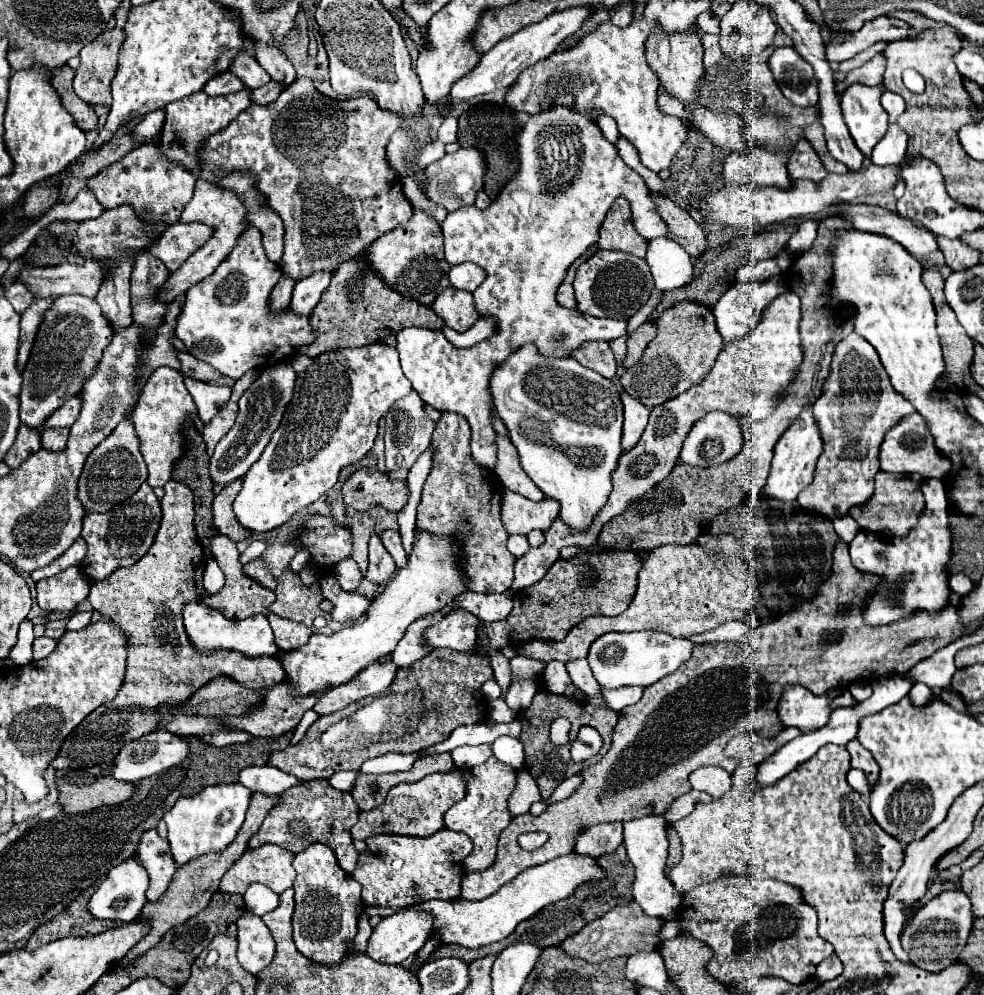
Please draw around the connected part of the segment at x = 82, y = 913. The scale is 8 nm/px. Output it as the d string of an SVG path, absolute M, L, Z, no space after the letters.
M80 894L64 912L54 916L48 924L36 928L36 932L26 942L26 950L36 950L48 942L66 936L94 936L108 928L116 928L114 920L96 920L86 912L86 896Z

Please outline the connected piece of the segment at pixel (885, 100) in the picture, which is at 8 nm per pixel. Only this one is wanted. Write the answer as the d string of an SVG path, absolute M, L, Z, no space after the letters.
M886 90L886 94L882 94L882 106L888 112L888 126L894 126L896 116L904 112L904 100L898 94L890 94Z

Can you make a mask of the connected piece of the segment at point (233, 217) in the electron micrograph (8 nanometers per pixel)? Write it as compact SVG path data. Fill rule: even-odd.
M198 180L196 188L194 188L194 198L186 204L182 218L190 218L190 222L202 222L214 228L214 236L200 248L196 250L174 274L170 274L170 278L164 282L164 286L158 292L158 300L160 302L172 302L174 298L178 298L180 294L186 294L186 290L194 284L198 284L200 280L204 280L222 260L228 258L228 254L232 252L232 248L238 244L238 238L242 236L244 230L248 230L250 222L248 222L248 210L244 208L244 202L240 200L240 196L236 196L236 192L220 188L212 182L206 180Z

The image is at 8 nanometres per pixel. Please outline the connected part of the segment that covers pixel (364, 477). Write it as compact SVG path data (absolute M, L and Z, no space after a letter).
M360 468L342 484L342 500L358 512L366 512L374 506L398 512L408 500L408 486L406 480L390 480L386 472Z

